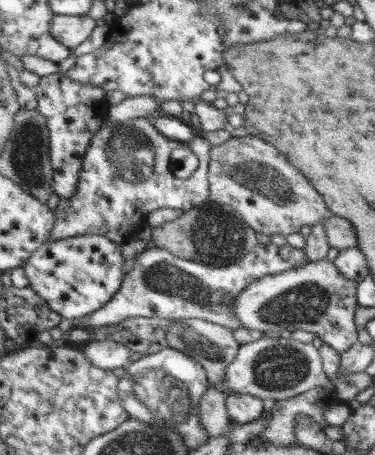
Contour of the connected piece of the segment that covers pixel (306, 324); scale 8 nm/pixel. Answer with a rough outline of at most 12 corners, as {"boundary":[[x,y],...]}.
{"boundary":[[327,259],[262,276],[232,301],[241,328],[357,342],[357,281]]}

